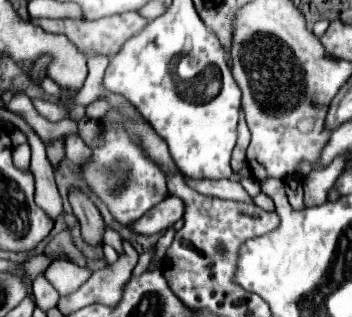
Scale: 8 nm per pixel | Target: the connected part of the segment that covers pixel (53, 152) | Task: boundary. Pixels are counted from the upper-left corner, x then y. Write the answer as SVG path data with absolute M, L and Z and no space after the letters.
M58 138L56 142L52 142L52 144L46 148L46 152L48 152L48 158L50 158L52 166L56 166L56 164L60 162L60 158L64 156L64 140Z

